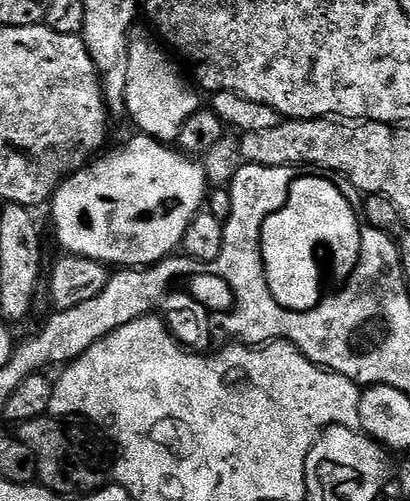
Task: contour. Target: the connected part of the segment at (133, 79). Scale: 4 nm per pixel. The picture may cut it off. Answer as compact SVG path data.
M139 36L129 41L130 73L126 79L127 117L132 118L133 124L140 129L137 131L143 137L172 144L175 143L178 132L182 132L182 124L186 124L186 120L190 120L190 116L194 116L194 112L201 109L202 102L199 98L201 95L186 74L184 79L183 72L172 63L173 55L167 49L160 50L161 43L156 42Z

